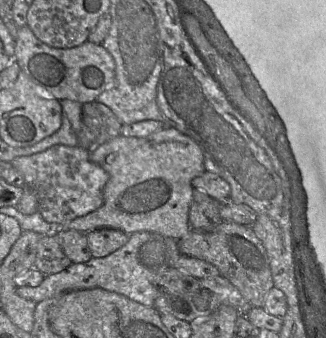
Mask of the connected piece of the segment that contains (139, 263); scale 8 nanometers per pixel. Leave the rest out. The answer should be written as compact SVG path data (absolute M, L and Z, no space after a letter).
M136 232L129 235L128 241L124 246L110 255L102 258L92 257L85 263L72 263L63 271L46 276L39 286L17 287L16 293L22 298L39 303L45 299L59 298L64 293L72 290L102 288L104 290L123 295L144 306L154 307L156 298L161 294L157 288L157 277L167 269L174 268L174 265L180 256L181 253L177 240L154 232Z

